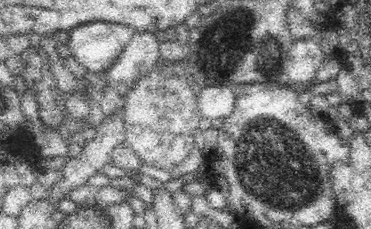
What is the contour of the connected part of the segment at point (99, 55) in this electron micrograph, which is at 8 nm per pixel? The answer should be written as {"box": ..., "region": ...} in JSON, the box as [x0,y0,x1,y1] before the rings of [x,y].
{"box":[67,22,135,74],"region":[[[90,22],[69,31],[67,45],[71,60],[84,66],[89,73],[102,74],[116,62],[135,30],[110,22]]]}

